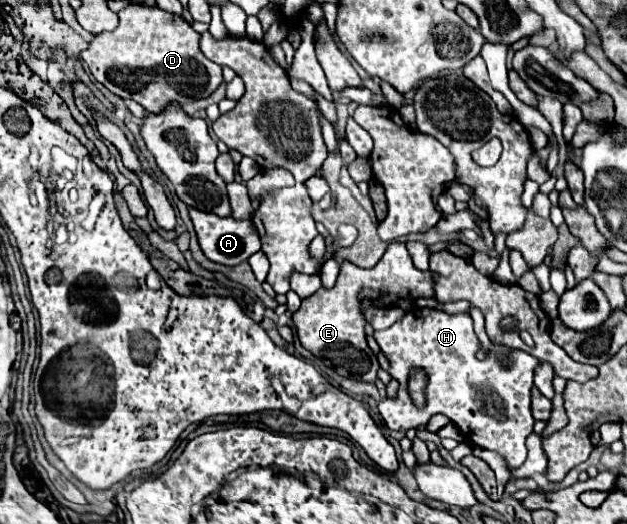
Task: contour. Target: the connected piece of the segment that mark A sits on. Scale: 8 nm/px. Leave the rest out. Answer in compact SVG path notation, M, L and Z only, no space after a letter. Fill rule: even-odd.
M189 208L189 216L195 224L195 232L201 244L201 250L205 252L205 256L217 264L225 264L225 266L237 266L241 262L245 262L251 254L259 252L261 244L259 244L259 234L253 226L251 220L235 220L231 216L221 218L217 214L211 212L201 212L197 208Z

